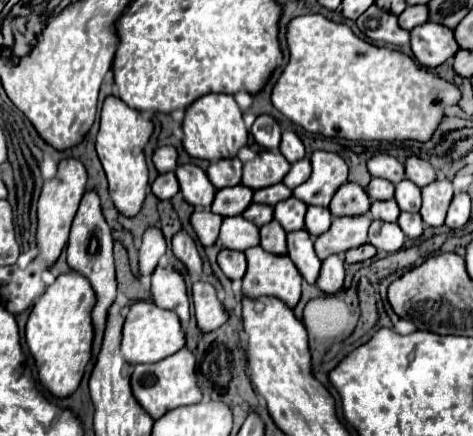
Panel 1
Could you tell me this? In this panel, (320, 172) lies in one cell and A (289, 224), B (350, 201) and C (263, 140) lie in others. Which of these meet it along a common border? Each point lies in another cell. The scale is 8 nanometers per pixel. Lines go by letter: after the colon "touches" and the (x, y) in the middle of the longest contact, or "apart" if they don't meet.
A: touches (300, 200)
B: touches (335, 191)
C: apart

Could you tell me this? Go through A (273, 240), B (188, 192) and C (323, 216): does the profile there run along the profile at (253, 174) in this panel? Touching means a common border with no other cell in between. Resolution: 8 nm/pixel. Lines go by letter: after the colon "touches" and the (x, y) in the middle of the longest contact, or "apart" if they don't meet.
A: apart
B: apart
C: apart

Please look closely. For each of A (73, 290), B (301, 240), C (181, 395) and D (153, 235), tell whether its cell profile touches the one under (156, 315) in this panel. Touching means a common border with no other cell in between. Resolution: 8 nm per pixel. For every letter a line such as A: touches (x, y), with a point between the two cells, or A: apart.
A: apart
B: apart
C: touches (159, 359)
D: apart

